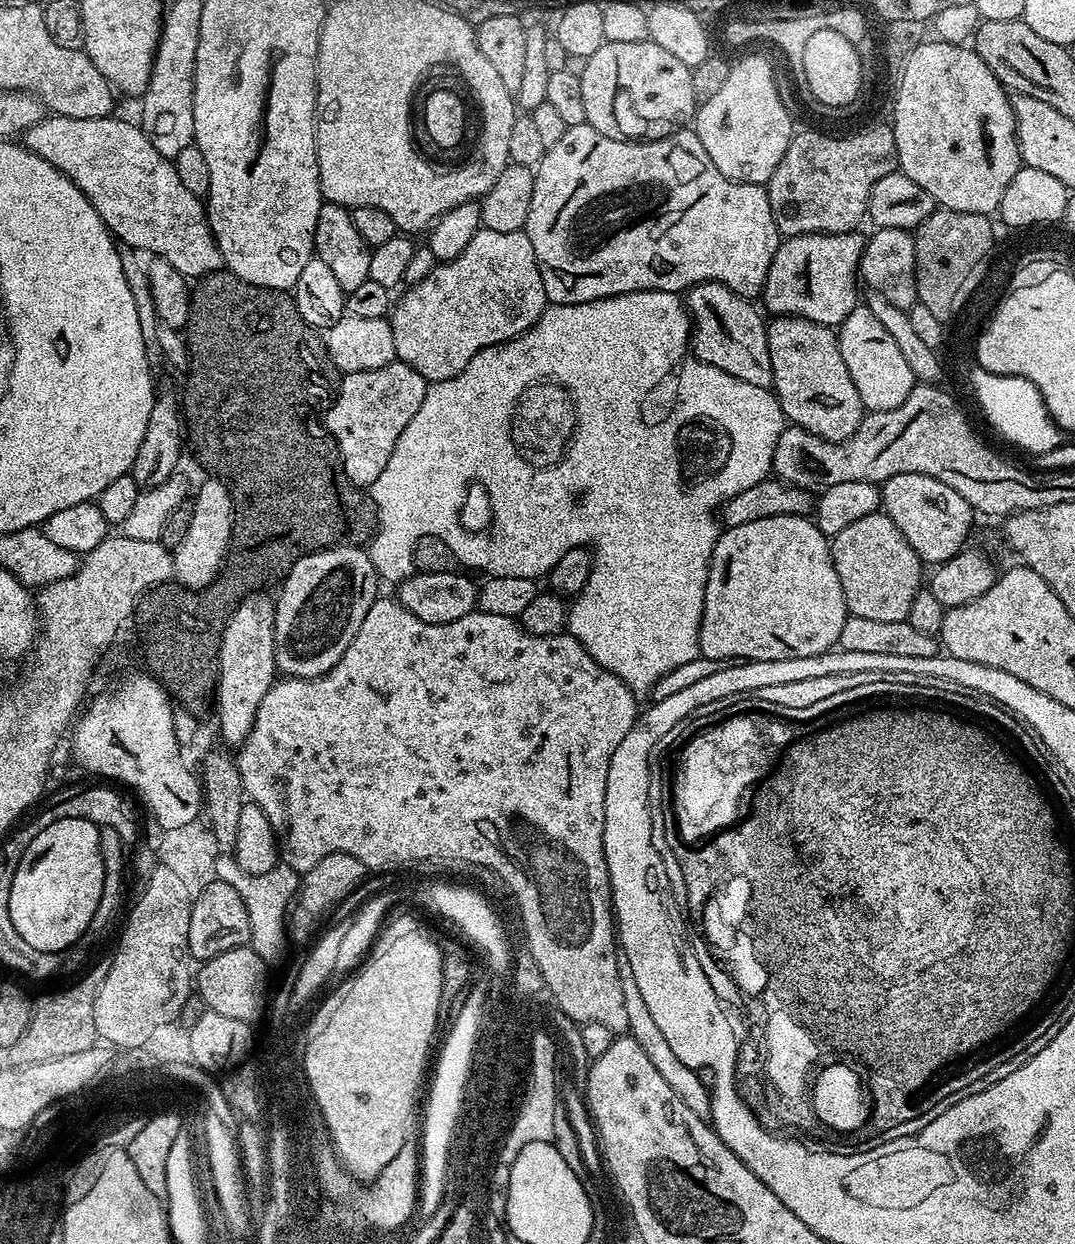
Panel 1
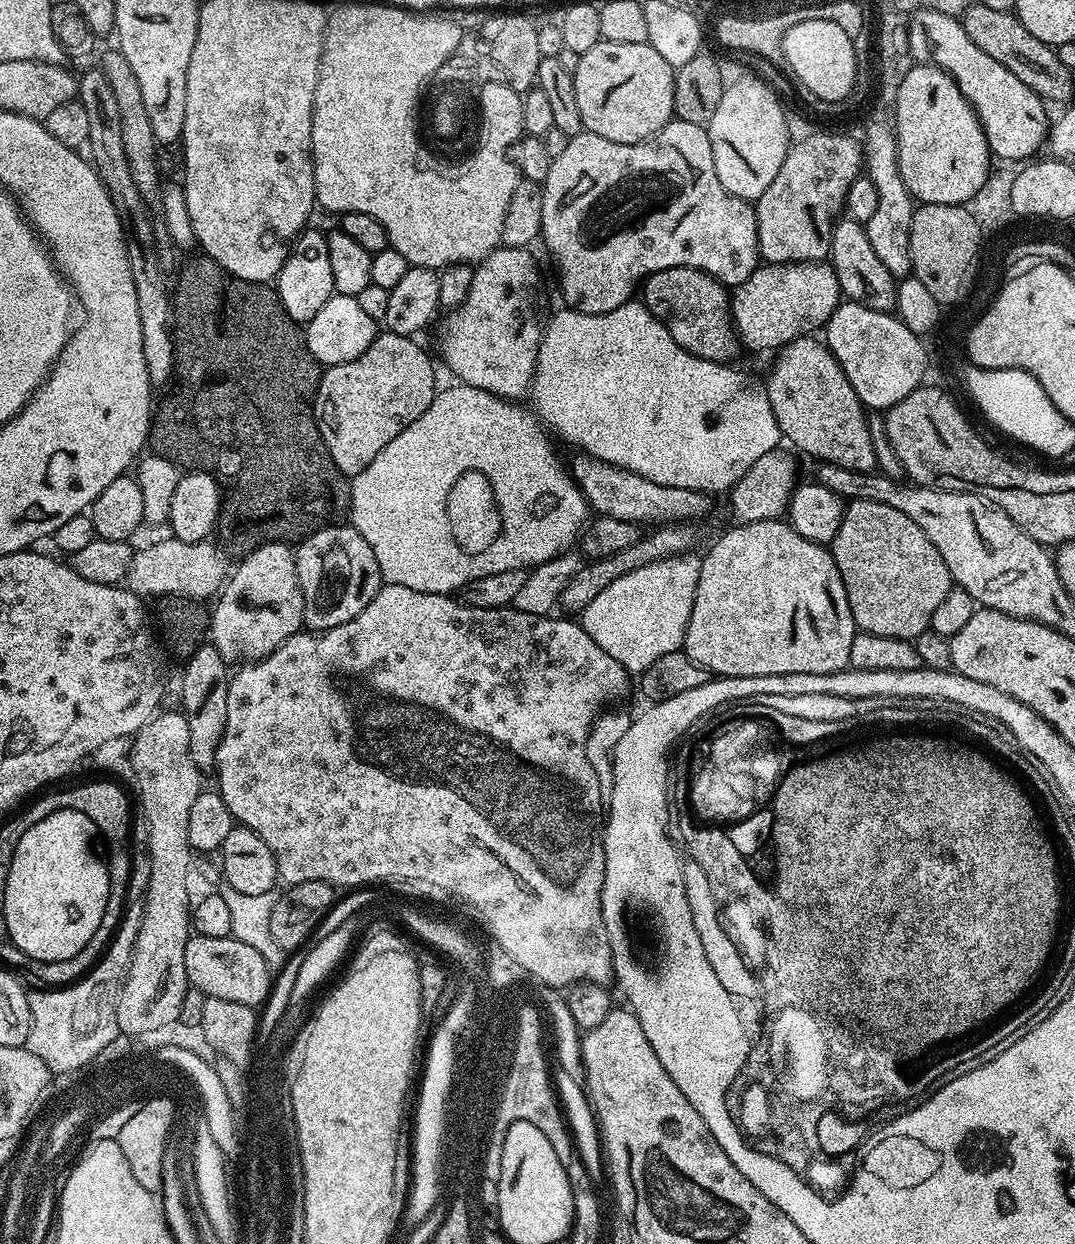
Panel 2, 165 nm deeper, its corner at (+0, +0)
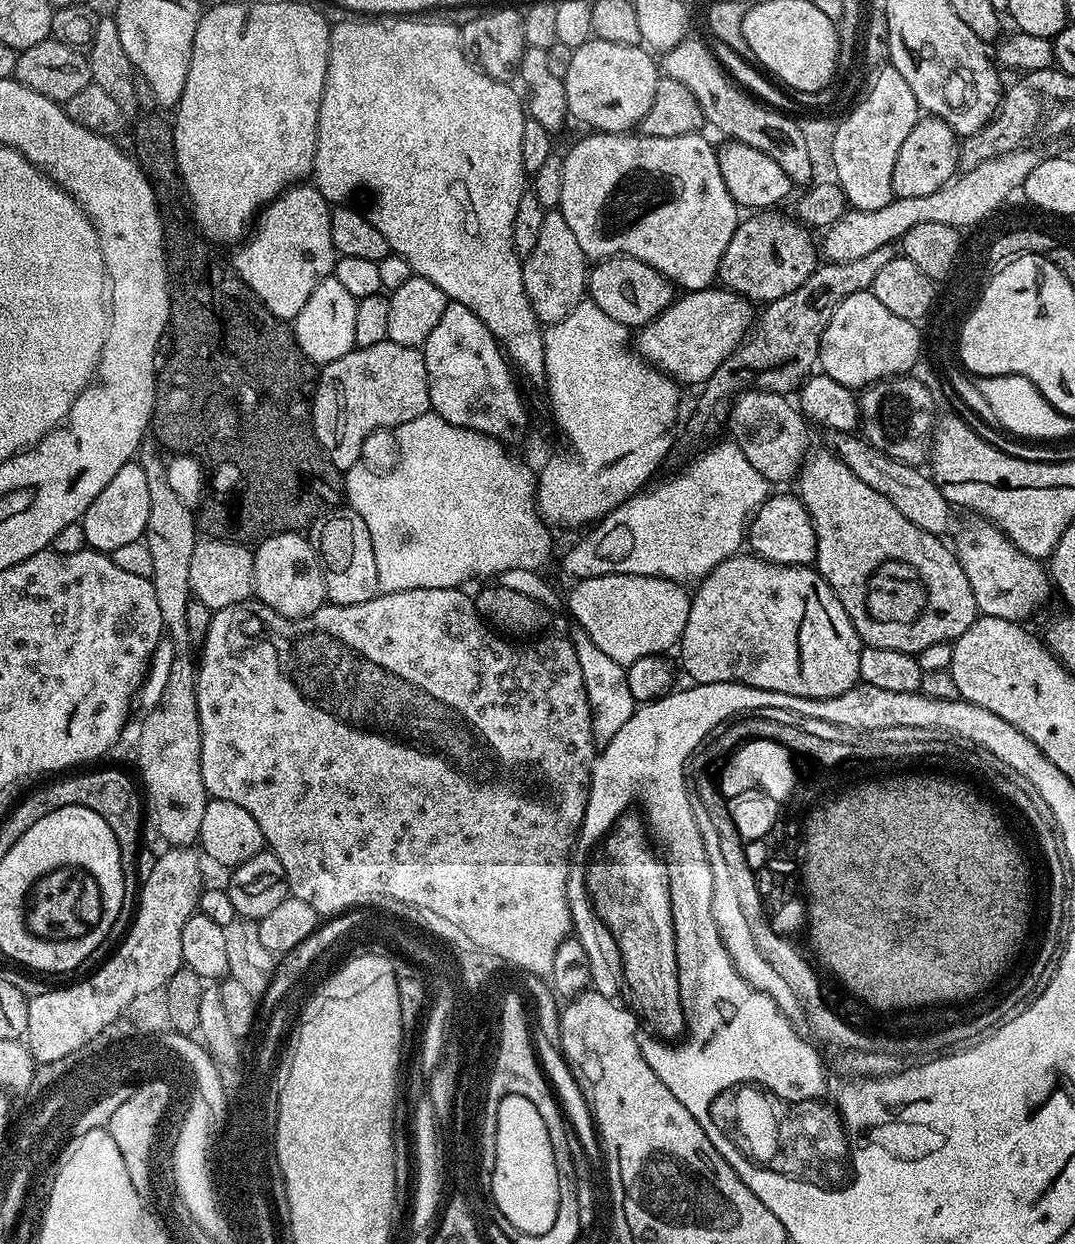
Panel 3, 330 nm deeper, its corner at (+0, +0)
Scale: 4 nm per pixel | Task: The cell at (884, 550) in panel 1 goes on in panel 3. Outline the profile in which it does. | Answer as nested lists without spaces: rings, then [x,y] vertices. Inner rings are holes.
[[[835,451],[814,452],[801,465],[794,480],[794,485],[796,484],[794,492],[806,506],[814,526],[814,534],[816,535],[816,562],[814,567],[819,572],[820,577],[828,583],[830,590],[834,590],[838,602],[842,602],[842,610],[846,610],[854,630],[860,635],[861,645],[917,654],[935,643],[955,642],[959,636],[966,634],[966,630],[970,630],[970,626],[976,621],[978,609],[974,592],[970,588],[970,581],[966,578],[966,573],[959,564],[959,558],[956,556],[955,551],[949,545],[947,548],[941,537],[914,526],[914,522],[910,522],[910,518],[906,518],[894,507],[894,502],[890,502],[890,498],[878,494],[878,490],[870,490],[870,486],[866,486],[866,482],[862,482],[862,478],[858,478],[858,474],[854,474],[854,470],[850,470],[850,466],[846,466],[846,462],[842,462],[836,457]]]

